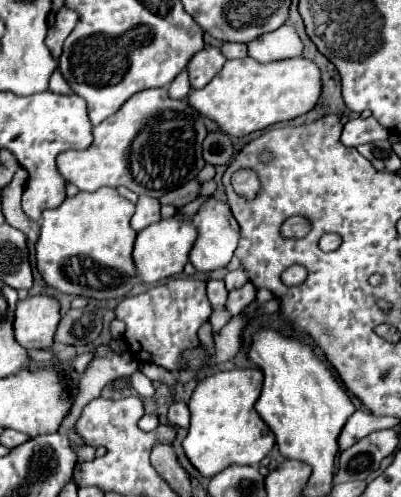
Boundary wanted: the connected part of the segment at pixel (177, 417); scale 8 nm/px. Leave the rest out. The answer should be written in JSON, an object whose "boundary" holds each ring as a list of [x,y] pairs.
{"boundary":[[[173,402],[171,406],[169,406],[169,414],[167,414],[167,418],[169,418],[169,424],[171,426],[177,426],[177,428],[189,428],[189,408],[187,408],[187,404],[185,402]]]}

